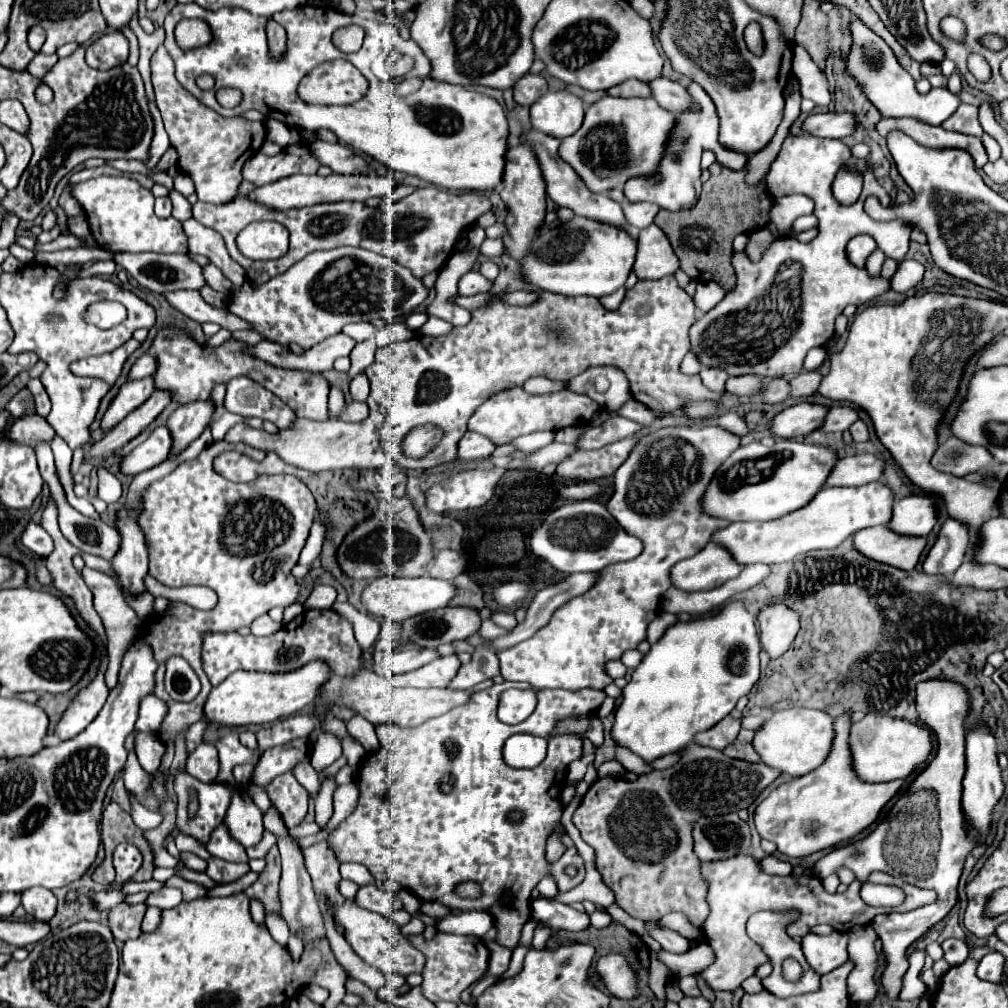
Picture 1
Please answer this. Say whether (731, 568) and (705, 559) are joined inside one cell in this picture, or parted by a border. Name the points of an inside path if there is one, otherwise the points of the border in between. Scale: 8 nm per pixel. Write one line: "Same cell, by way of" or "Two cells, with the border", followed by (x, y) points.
Same cell, by way of (718, 561)

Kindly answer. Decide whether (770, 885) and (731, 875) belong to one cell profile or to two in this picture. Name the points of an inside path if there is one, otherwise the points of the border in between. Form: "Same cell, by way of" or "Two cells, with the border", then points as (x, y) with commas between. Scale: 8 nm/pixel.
Same cell, by way of (749, 891)

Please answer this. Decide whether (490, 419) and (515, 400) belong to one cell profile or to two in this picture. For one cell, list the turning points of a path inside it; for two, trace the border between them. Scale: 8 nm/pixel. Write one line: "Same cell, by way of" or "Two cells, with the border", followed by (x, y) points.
Same cell, by way of (505, 408)

